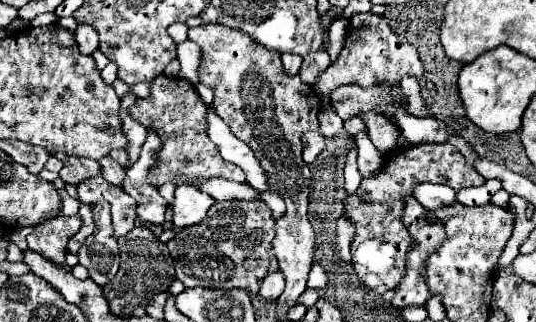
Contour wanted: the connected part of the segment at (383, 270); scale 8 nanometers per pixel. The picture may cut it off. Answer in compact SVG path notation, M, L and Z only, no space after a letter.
M417 144L403 150L387 152L385 164L379 174L361 182L359 190L345 198L345 212L351 222L355 222L355 246L351 246L353 254L353 270L359 278L359 284L375 294L383 294L399 284L405 274L407 250L411 246L411 234L401 222L403 198L411 194L417 182L441 182L451 186L453 190L461 190L467 186L481 186L485 178L475 174L473 166L465 160L465 156L453 144Z

